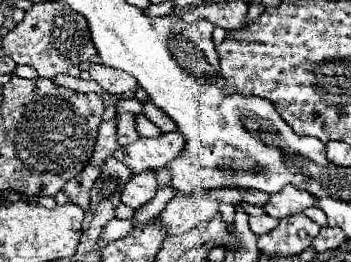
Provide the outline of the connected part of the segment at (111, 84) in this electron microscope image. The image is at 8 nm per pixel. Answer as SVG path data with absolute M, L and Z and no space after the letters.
M91 63L87 71L91 79L95 79L111 95L121 95L137 87L137 81L131 75L127 75L125 71L113 69L113 67L103 67L101 63Z

